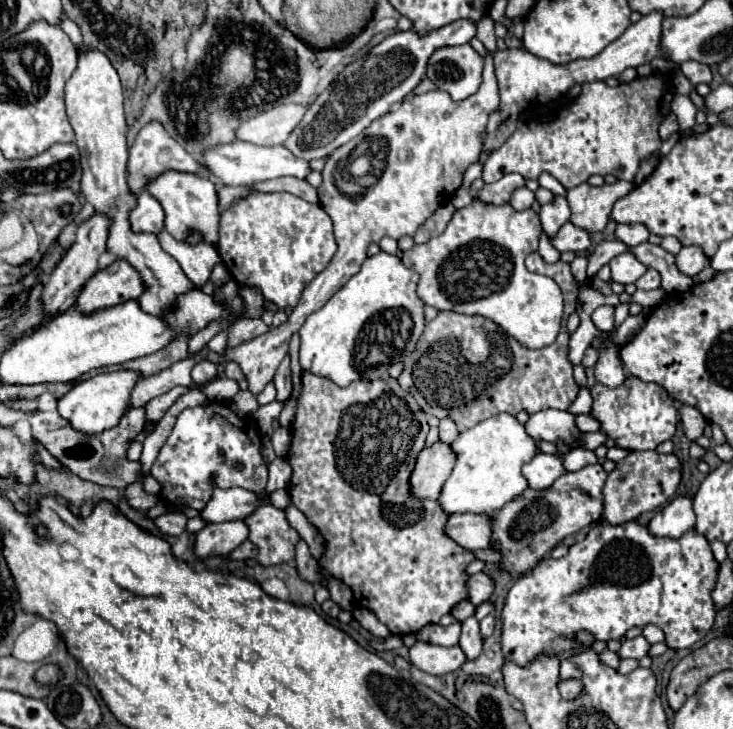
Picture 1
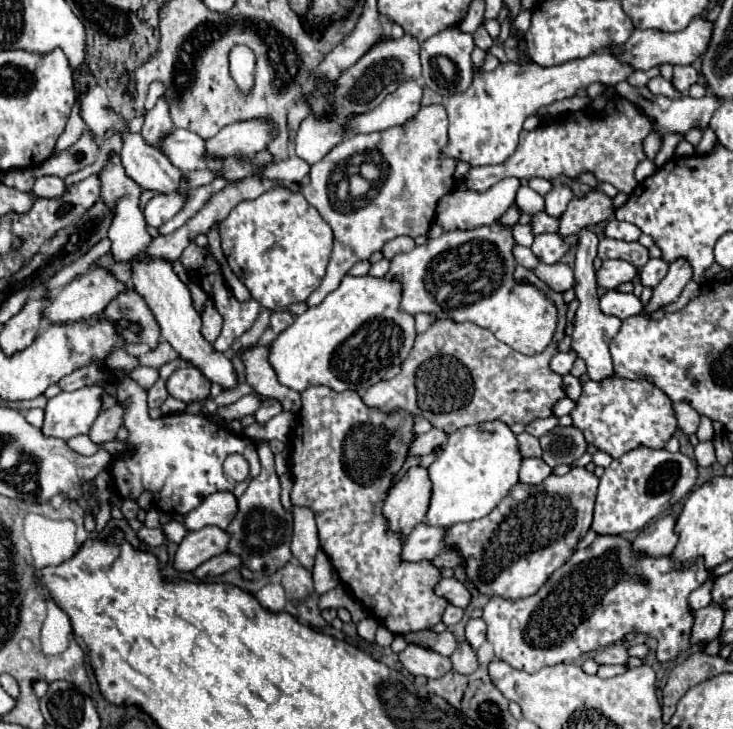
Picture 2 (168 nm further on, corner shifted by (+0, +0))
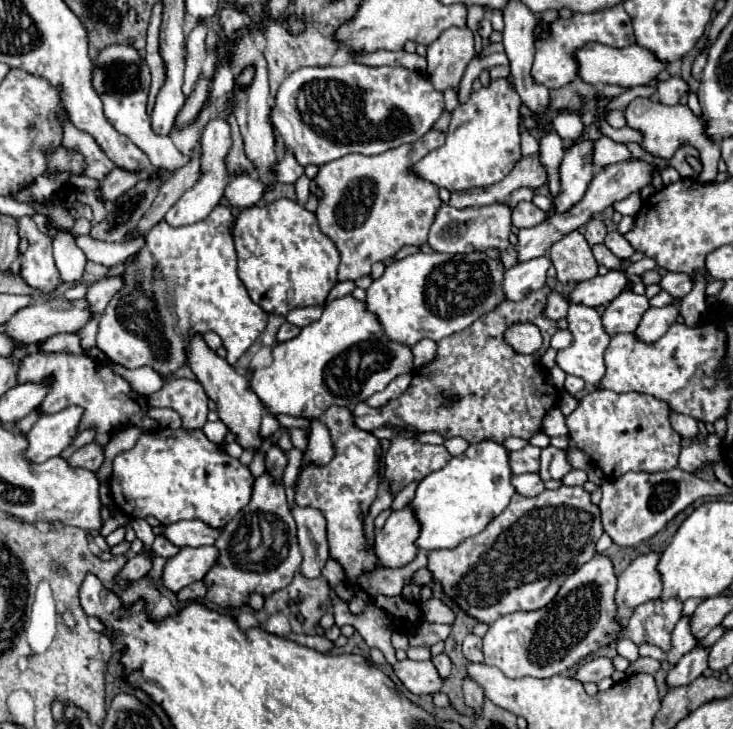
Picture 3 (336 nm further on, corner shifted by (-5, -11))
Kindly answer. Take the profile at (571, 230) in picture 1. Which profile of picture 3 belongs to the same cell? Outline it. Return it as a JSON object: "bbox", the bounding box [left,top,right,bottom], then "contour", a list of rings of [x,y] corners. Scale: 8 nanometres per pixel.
{"bbox":[505,256,553,300],"contour":[[[539,256],[535,260],[517,264],[505,272],[505,296],[507,300],[523,300],[529,292],[545,286],[547,270],[553,266],[549,256]]]}

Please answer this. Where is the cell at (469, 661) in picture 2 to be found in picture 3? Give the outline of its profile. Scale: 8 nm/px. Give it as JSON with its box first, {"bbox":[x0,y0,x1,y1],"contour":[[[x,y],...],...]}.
{"bbox":[463,676,483,710],"contour":[[[471,676],[463,678],[463,694],[465,694],[465,702],[467,706],[479,710],[483,704],[483,688],[479,688],[479,684],[475,684],[475,680],[471,680]]]}

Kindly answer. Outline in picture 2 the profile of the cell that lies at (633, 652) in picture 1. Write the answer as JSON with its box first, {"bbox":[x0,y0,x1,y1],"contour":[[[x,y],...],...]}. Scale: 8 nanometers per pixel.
{"bbox":[594,645,628,665],"contour":[[[610,645],[610,647],[600,649],[594,655],[594,661],[598,665],[624,665],[628,661],[628,653],[622,645]]]}

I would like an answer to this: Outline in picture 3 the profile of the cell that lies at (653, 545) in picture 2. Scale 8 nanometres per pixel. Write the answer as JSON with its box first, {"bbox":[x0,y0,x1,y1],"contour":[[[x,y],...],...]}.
{"bbox":[617,552,663,626],"contour":[[[659,552],[637,556],[619,576],[617,588],[617,620],[621,626],[627,624],[631,610],[651,598],[659,598],[663,582],[659,580]]]}

